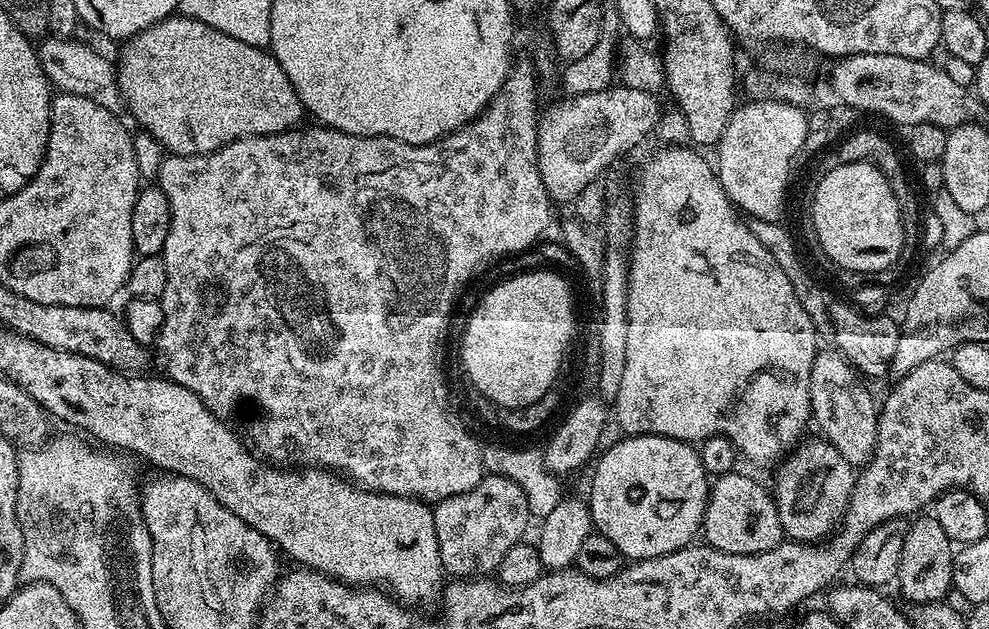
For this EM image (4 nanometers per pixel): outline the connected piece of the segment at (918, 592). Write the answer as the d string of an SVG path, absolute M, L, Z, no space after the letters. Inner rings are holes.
M920 514L904 529L902 538L902 558L898 562L896 580L900 592L913 605L934 604L945 599L947 592L953 591L952 558L954 545L946 538L942 526L938 526L935 515ZM928 515L928 516L924 516ZM916 520L916 521L915 521Z

